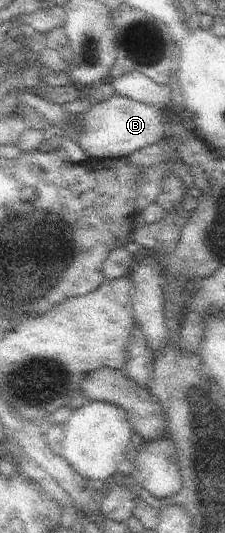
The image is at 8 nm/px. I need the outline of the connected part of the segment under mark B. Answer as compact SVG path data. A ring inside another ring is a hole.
M116 94L93 104L87 113L79 114L73 119L74 128L79 135L77 143L93 159L129 158L136 151L143 151L147 146L157 144L165 138L165 115L167 112L163 109Z

